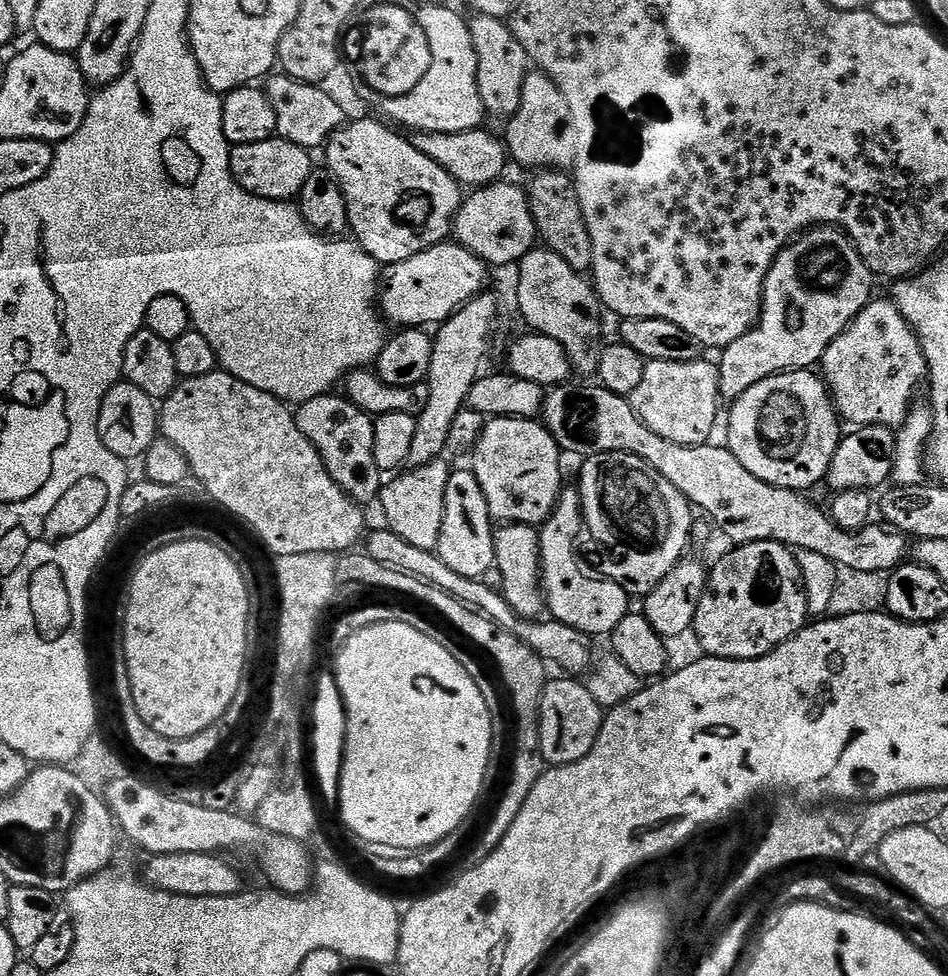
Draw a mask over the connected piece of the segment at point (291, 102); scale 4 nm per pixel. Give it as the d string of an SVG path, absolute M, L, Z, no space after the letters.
M272 74L267 77L266 91L276 115L276 136L309 150L323 149L328 139L346 123L344 108L327 92L327 87L304 84L291 76Z

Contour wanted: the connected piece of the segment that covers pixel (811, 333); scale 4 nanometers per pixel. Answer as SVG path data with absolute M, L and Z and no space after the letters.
M817 226L809 228L807 232L797 236L787 248L784 248L780 252L776 261L772 263L772 268L769 270L767 278L764 280L764 298L760 305L760 319L756 321L756 326L746 334L742 334L742 338L738 338L738 342L734 342L719 353L720 360L718 359L718 367L720 369L721 397L725 401L735 402L742 394L746 394L746 390L750 390L750 386L754 386L766 378L777 376L780 372L808 370L813 367L811 364L819 365L824 359L830 342L834 342L834 338L838 338L838 334L846 331L852 319L873 299L872 283L874 283L872 271L868 269L866 262L860 257L860 251L856 249L856 245L852 243L847 232L841 232L840 229L831 226Z

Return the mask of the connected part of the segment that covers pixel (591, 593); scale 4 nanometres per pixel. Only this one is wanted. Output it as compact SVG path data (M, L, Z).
M574 488L563 489L555 510L539 531L540 567L546 608L564 625L570 625L593 638L607 637L618 626L618 622L622 622L622 618L629 615L630 597L626 589L620 584L615 584L613 580L591 580L582 572L574 548L582 529L580 493Z

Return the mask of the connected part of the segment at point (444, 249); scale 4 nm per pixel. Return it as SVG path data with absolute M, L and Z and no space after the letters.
M435 244L414 254L414 258L387 265L378 297L379 311L389 325L400 324L396 326L401 329L445 324L458 309L487 289L488 272L489 265L461 244Z

